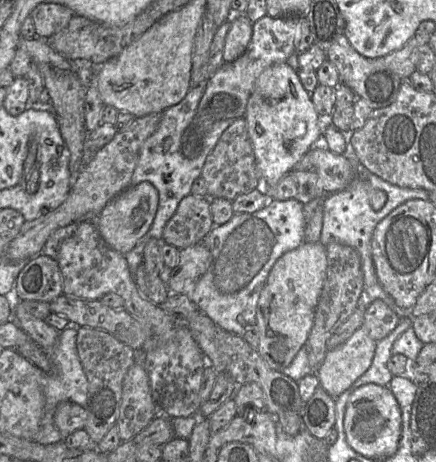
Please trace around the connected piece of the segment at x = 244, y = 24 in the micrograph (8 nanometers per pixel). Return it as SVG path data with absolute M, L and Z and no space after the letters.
M245 14L236 15L229 20L231 26L226 36L223 60L231 63L247 50L253 34L253 23Z

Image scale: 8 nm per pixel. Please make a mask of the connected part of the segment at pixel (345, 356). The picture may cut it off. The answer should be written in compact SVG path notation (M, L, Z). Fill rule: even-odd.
M361 327L346 342L329 350L316 372L321 387L337 398L368 370L376 346L377 342Z

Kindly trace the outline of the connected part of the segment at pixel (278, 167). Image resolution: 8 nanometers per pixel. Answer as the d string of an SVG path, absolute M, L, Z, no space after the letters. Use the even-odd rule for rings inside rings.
M287 62L273 64L260 74L248 100L245 119L256 168L264 186L277 184L312 147L321 143L323 120L318 116L311 100L311 94L304 89L298 72Z

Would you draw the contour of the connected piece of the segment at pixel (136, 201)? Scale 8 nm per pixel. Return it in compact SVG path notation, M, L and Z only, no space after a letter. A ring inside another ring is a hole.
M142 182L135 186L130 186L121 192L104 207L104 209L98 214L96 220L89 221L94 222L102 240L107 246L125 256L134 247L136 247L139 242L145 242L150 238L148 237L148 231L150 230L155 219L158 205L159 194L155 186L150 182Z

